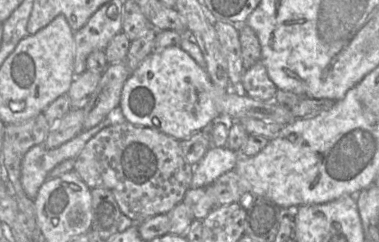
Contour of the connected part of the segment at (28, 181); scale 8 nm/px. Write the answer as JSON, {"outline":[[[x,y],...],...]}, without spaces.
{"outline":[[[42,144],[36,145],[26,152],[22,160],[21,184],[26,195],[33,200],[41,185],[50,177],[50,172],[42,167],[44,153]]]}

